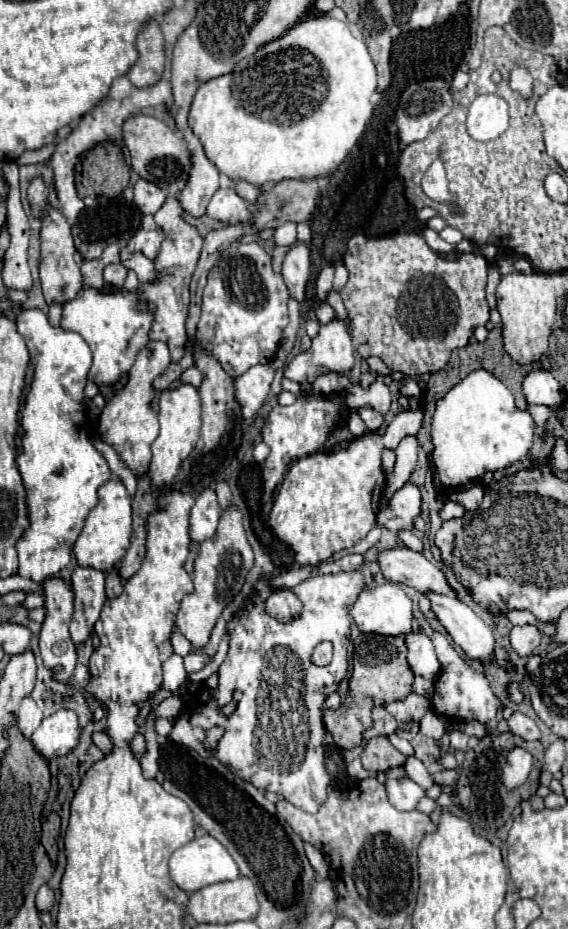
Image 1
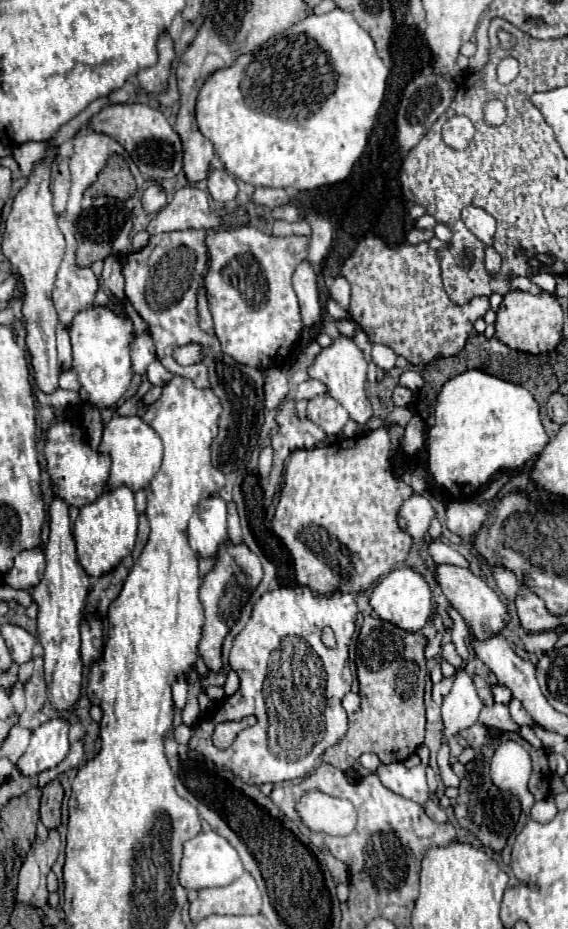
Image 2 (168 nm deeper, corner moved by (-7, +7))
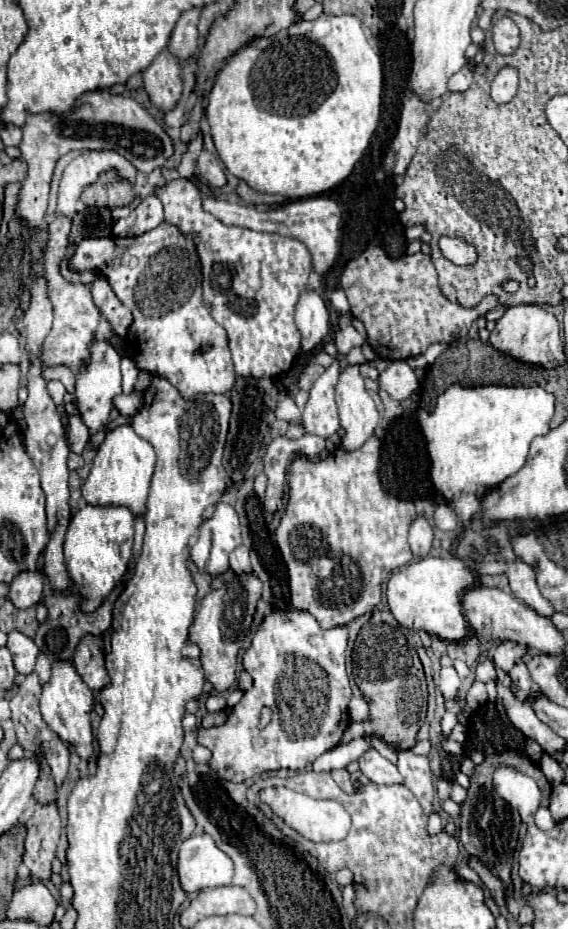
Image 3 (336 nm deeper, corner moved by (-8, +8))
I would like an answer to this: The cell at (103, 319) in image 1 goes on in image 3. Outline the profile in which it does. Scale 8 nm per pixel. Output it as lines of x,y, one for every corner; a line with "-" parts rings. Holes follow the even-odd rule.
95,340
93,348
91,348
91,360
89,366
77,374
77,386
75,386
75,394
67,394
65,400
71,400
77,404
85,426
89,428
89,434
97,434
99,430
105,428
107,420
109,420
109,412
111,412
111,400
113,396
121,394
121,370
119,370
119,354
117,350
109,344
109,342
99,342

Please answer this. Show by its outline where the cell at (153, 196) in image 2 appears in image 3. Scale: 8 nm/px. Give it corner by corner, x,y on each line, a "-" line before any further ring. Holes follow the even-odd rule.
147,196
141,200
141,204
131,210
129,216
119,218
113,226
113,234
119,238
125,236
139,236
145,234
149,230
153,230
155,226
159,226
163,222
163,206
159,202
157,196

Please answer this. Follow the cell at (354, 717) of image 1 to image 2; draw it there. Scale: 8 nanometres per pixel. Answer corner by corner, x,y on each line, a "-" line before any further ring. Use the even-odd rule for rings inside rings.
366,617
358,635
356,667
360,679
360,709
348,715
348,731
336,747
326,749
322,759
346,771
362,753
376,753
382,763
406,761
424,743
424,679
426,661
424,645
428,641
420,633
406,633
404,629

